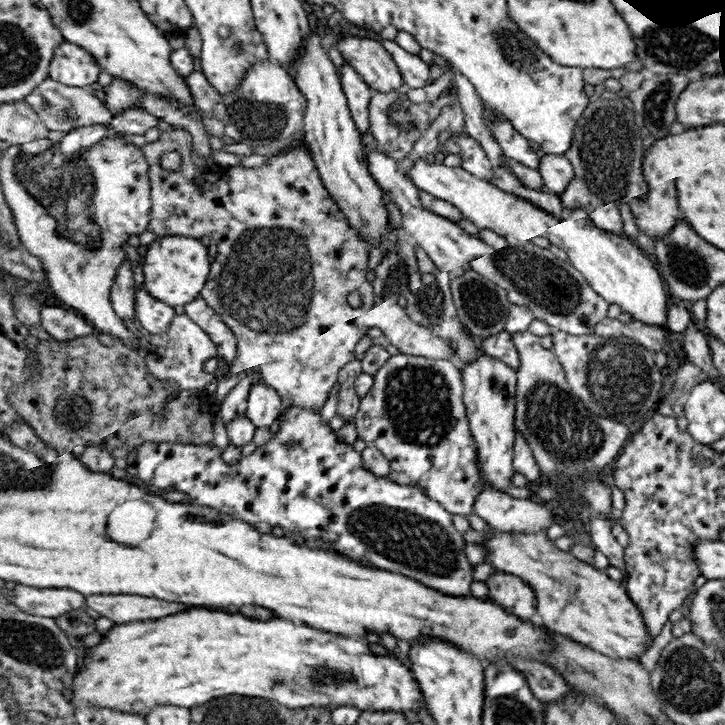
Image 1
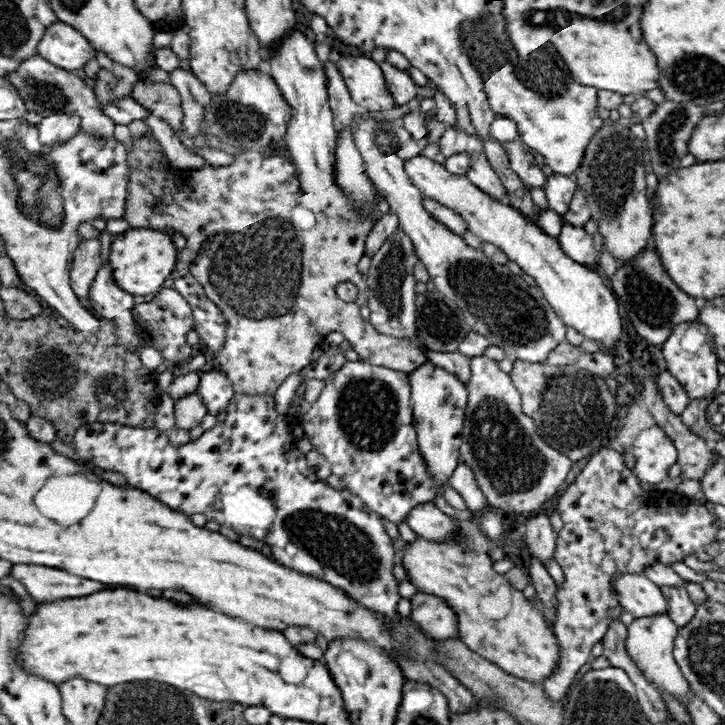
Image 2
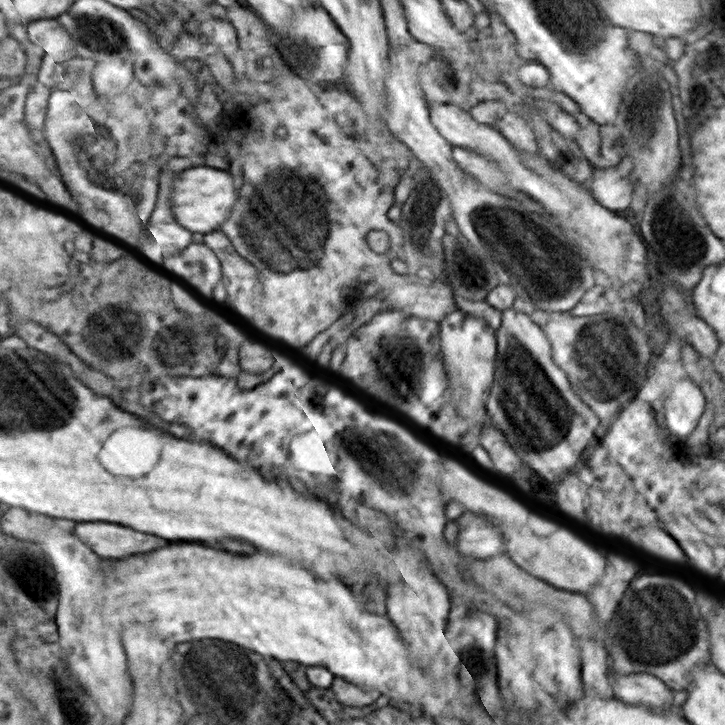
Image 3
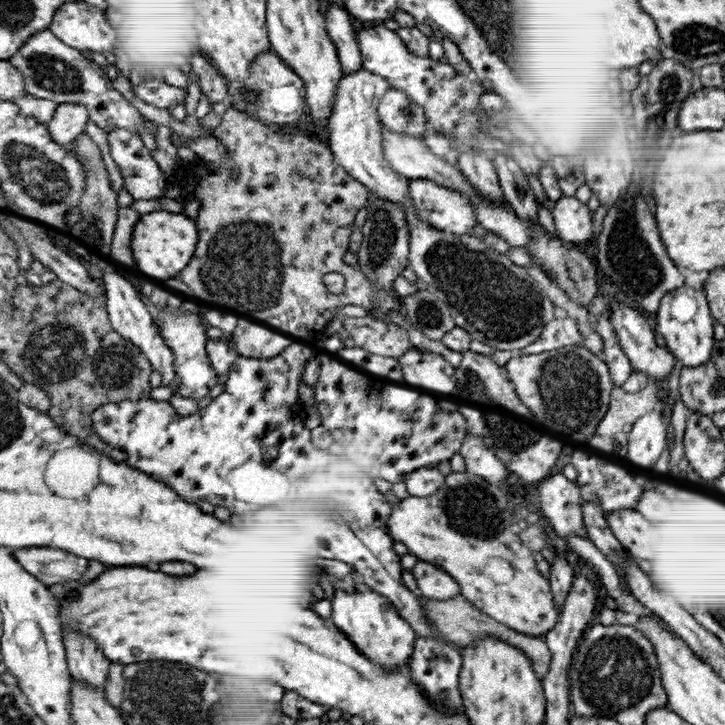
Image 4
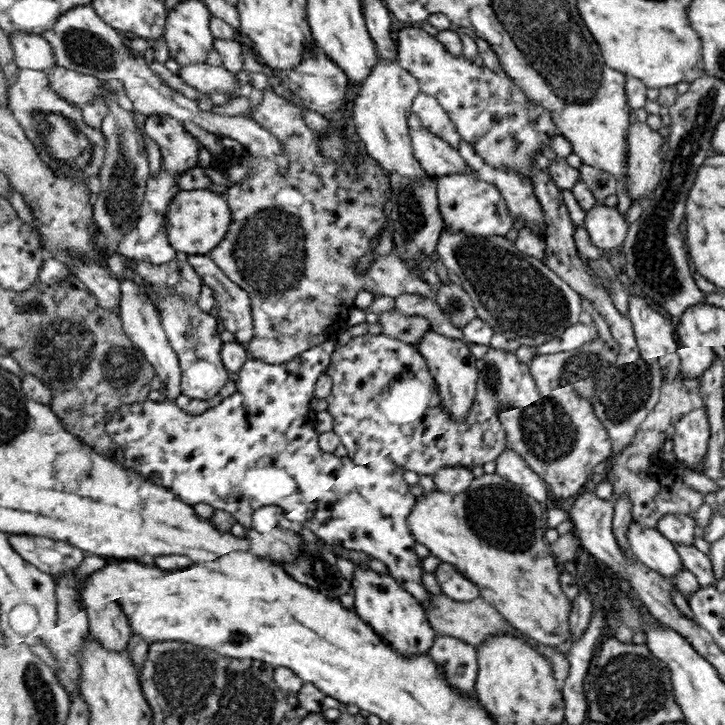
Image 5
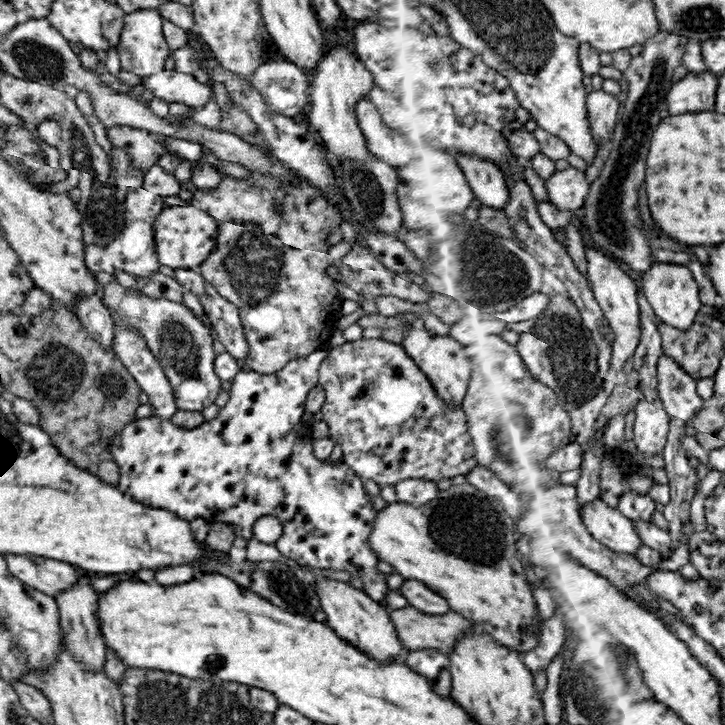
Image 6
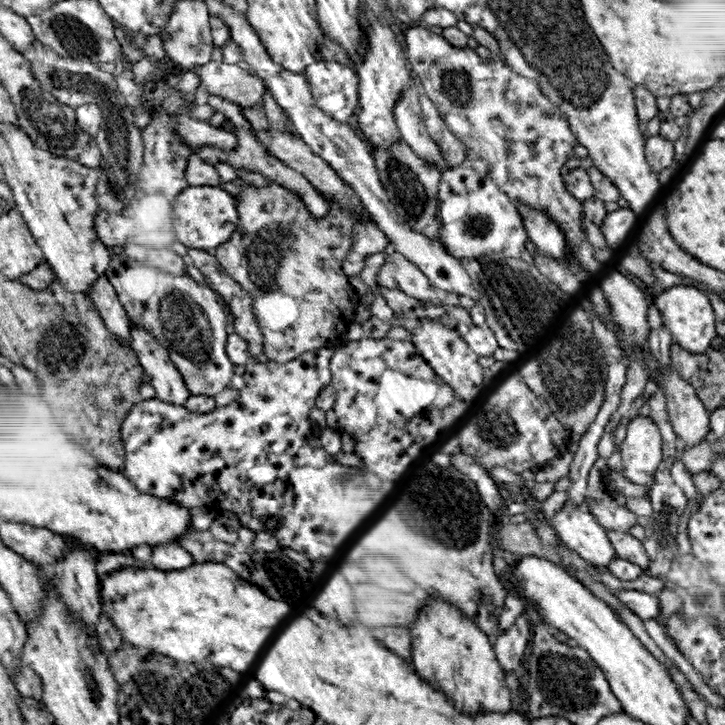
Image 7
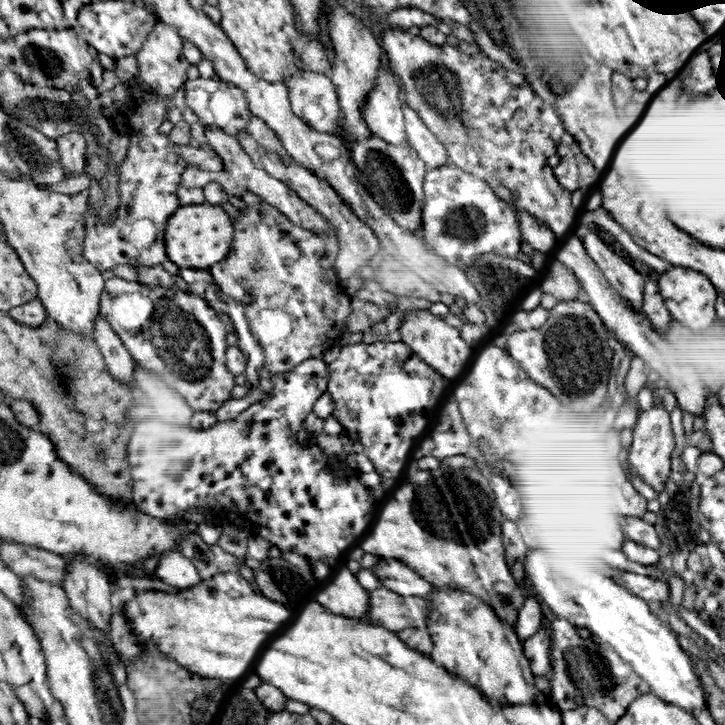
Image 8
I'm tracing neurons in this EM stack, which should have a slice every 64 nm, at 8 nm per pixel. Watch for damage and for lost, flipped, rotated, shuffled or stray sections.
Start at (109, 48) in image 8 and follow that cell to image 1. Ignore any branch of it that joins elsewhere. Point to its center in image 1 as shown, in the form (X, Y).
(73, 65)

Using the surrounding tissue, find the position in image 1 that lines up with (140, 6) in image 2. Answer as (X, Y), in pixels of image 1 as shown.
(149, 16)

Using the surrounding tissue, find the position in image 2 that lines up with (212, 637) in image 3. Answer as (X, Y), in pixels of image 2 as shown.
(147, 678)

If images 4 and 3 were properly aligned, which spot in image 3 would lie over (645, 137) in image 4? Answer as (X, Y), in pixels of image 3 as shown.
(692, 107)

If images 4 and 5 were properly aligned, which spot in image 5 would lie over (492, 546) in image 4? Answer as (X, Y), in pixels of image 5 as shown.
(519, 554)

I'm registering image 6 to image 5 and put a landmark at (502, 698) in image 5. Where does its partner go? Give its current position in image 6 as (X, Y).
(480, 710)

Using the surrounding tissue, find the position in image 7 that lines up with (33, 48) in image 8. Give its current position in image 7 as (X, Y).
(59, 18)

